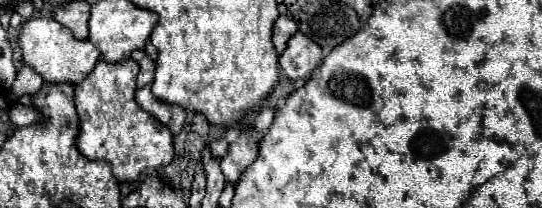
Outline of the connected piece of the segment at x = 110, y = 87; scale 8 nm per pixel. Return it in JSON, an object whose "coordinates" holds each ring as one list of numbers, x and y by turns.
{"coordinates":[[100,59,96,67,90,71,90,75,76,85,76,111,80,117,80,135,78,135,78,149,88,159,108,161,112,165,114,177,120,183,136,181,142,169,146,167,160,167,168,165,174,157,174,145,172,145,172,131,154,119,150,113,138,107,134,93,136,93,136,75,138,75,138,63,132,59,124,59,118,63,108,63]]}

